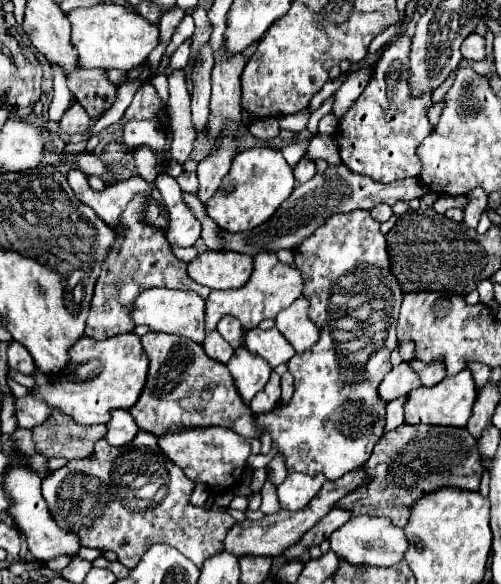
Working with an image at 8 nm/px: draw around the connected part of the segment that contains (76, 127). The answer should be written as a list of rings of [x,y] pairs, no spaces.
[[[73,103],[71,109],[59,121],[59,127],[69,135],[85,133],[89,129],[89,125],[91,125],[91,117],[87,115],[87,111],[79,103]]]

